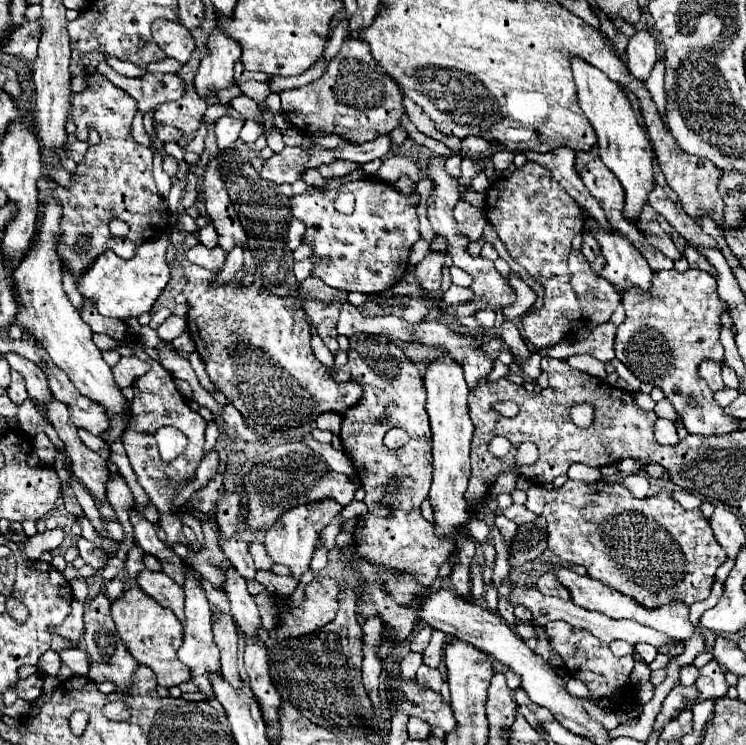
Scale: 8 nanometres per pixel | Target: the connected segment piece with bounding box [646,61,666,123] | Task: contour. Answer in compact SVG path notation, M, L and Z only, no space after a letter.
M658 61L650 73L650 79L646 81L646 87L656 103L656 109L666 123L666 93L664 93L664 61Z

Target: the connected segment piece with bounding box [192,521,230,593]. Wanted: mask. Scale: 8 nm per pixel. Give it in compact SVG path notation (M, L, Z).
M204 521L202 525L204 531L204 549L200 553L196 553L192 565L194 569L206 577L206 581L210 581L218 591L226 591L226 571L230 569L230 563L226 561L226 555L222 553L222 549L216 543L216 535L214 531L218 531L218 525L212 521Z

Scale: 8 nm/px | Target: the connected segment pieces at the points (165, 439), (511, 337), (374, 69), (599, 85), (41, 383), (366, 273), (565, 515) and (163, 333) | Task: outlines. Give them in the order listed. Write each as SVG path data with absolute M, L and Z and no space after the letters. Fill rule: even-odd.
M162 427L156 431L156 443L164 461L174 461L186 449L186 435L174 427Z
M502 323L502 339L508 343L508 347L520 357L520 359L528 359L530 351L518 331L518 327L514 323Z
M358 39L344 41L322 79L298 89L282 91L280 99L282 111L288 113L290 123L300 131L336 133L354 143L372 141L382 133L390 133L400 125L400 119L406 113L398 85L372 59L368 45ZM324 111L328 111L328 115L324 115Z
M570 57L572 63L572 73L574 81L578 87L578 103L588 121L592 123L596 135L598 135L598 145L600 145L600 157L606 163L606 167L618 177L626 191L626 217L630 221L638 221L642 205L648 201L648 193L652 189L652 145L646 139L642 127L638 125L638 119L632 111L632 105L626 97L626 93L620 89L618 83L610 81L606 73L590 65L588 61L582 61L580 57Z
M8 353L8 355L4 355L4 357L6 357L6 361L10 363L10 367L12 367L14 371L18 371L18 373L26 379L28 397L34 399L34 401L38 403L40 411L46 415L46 401L54 399L54 395L52 395L52 391L50 391L50 387L48 387L48 379L46 379L46 375L42 373L42 369L40 369L36 363L28 361L28 359L24 359L24 357L16 355L16 353Z
M366 177L346 183L346 191L356 197L352 215L344 215L334 209L338 191L316 191L294 195L290 201L292 215L304 221L304 243L312 245L314 277L320 277L326 285L344 291L358 291L364 295L382 293L392 289L408 269L408 257L412 245L422 239L418 231L418 201L420 193L400 193L394 185ZM320 257L330 257L332 265L322 265Z
M568 481L560 489L550 489L546 493L546 507L542 515L548 521L548 547L552 553L566 563L586 567L590 577L646 607L658 607L676 599L692 605L706 599L710 595L718 565L726 561L726 551L714 539L702 511L682 509L668 493L636 499L620 483Z
M170 315L158 329L156 329L156 333L158 333L158 337L162 339L162 341L172 341L172 339L176 339L178 335L182 335L186 331L186 319L180 319L180 317L176 317L176 315Z

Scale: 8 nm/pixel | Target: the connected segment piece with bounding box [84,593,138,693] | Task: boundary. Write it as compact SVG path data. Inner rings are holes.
M98 593L86 601L86 611L84 611L84 645L86 653L90 657L90 673L92 681L112 681L118 689L118 693L128 693L132 677L138 669L138 663L134 657L126 651L122 645L122 639L116 633L114 621L110 617L110 599L104 593Z

